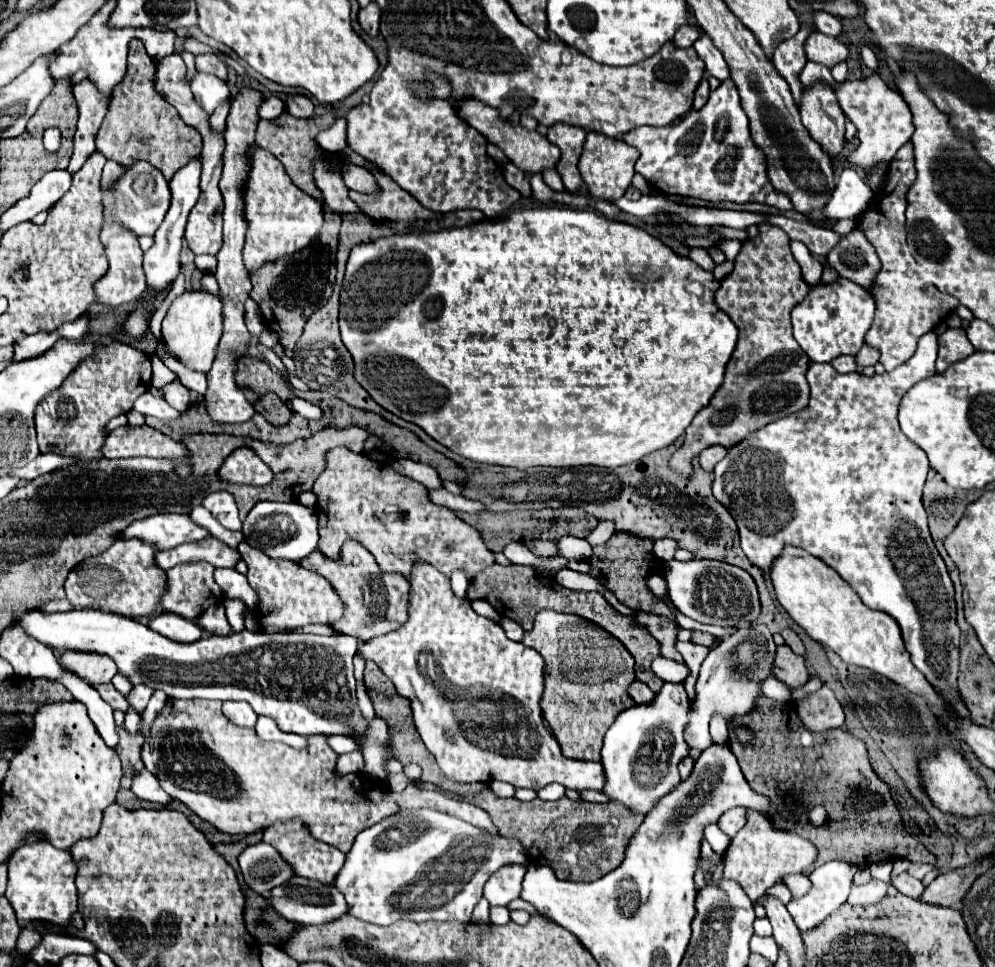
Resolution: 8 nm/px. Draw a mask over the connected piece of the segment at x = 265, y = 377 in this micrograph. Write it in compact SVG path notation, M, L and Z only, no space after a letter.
M251 356L239 358L237 370L235 370L235 382L239 388L249 386L249 390L253 390L259 396L273 392L283 400L285 406L291 408L291 398L293 398L289 394L291 386L279 374L275 374L265 360L251 358Z

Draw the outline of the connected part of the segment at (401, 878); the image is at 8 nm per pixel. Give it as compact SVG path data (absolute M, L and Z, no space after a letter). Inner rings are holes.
M399 810L397 814L383 818L379 824L363 830L355 838L347 860L335 878L335 886L345 896L351 908L349 914L365 922L381 926L389 926L397 920L469 922L475 904L483 896L483 884L491 878L491 874L507 864L529 864L529 854L523 842L517 842L513 836L507 838L497 834L485 834L485 830L469 826L467 822L439 810Z

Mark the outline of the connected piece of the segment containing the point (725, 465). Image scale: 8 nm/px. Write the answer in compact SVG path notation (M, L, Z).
M927 332L919 340L917 352L883 376L875 374L867 378L859 372L839 374L829 364L811 364L807 370L807 382L811 386L807 408L763 426L737 446L729 448L727 456L713 470L713 496L733 514L739 526L741 548L745 556L759 566L761 574L771 568L773 560L787 544L803 548L827 562L845 582L849 582L863 604L895 618L901 628L905 650L915 668L935 686L949 712L959 718L969 718L969 710L957 690L961 630L955 620L957 604L953 582L931 540L927 512L921 504L929 460L927 454L897 426L897 408L903 394L917 382L937 374L935 360L937 334Z

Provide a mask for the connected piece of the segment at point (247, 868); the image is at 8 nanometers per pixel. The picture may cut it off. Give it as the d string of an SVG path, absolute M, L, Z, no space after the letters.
M265 842L247 846L237 860L247 886L257 894L265 894L273 890L273 886L281 886L295 876L293 868L281 858L281 854Z

